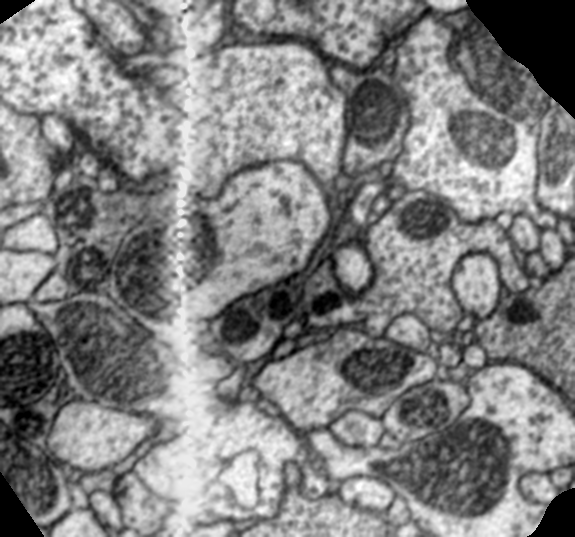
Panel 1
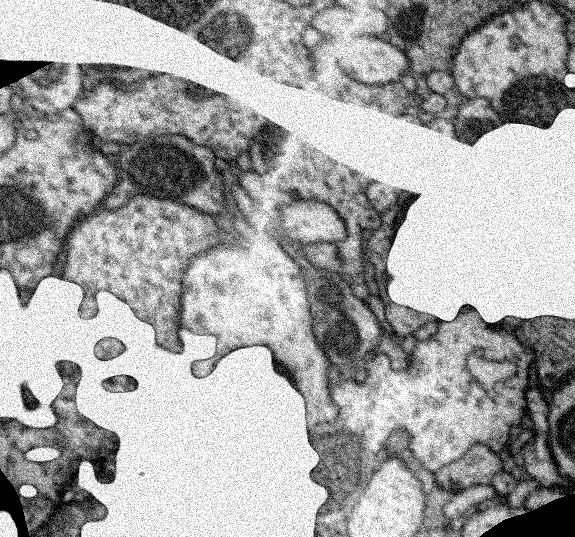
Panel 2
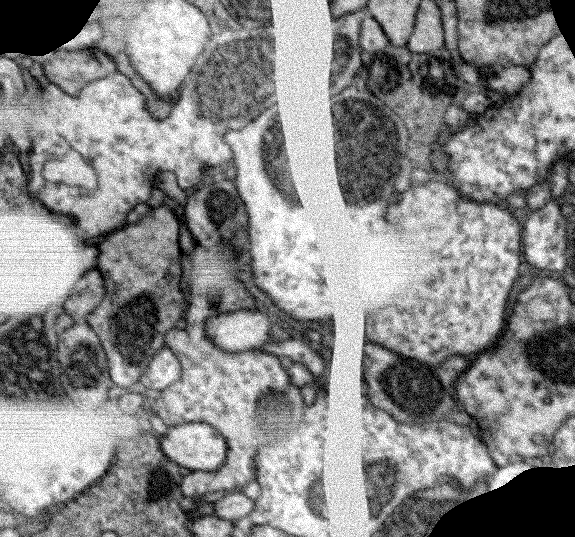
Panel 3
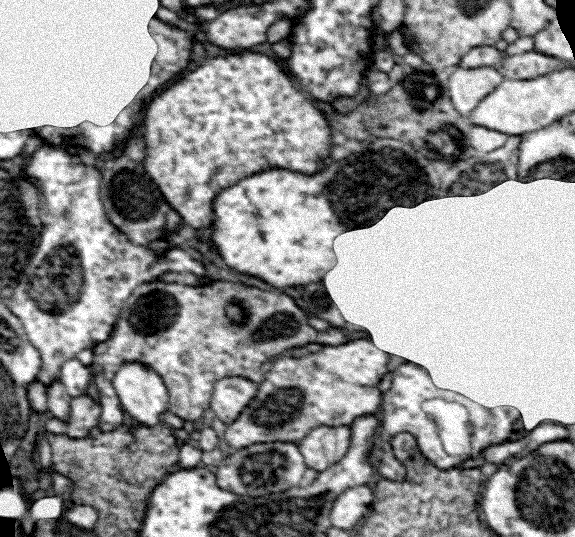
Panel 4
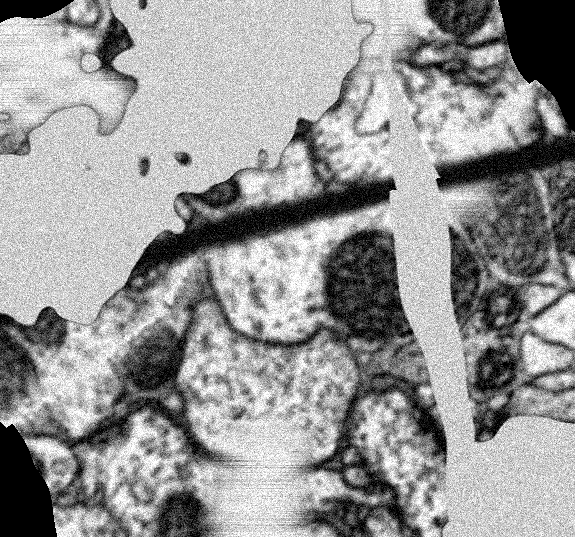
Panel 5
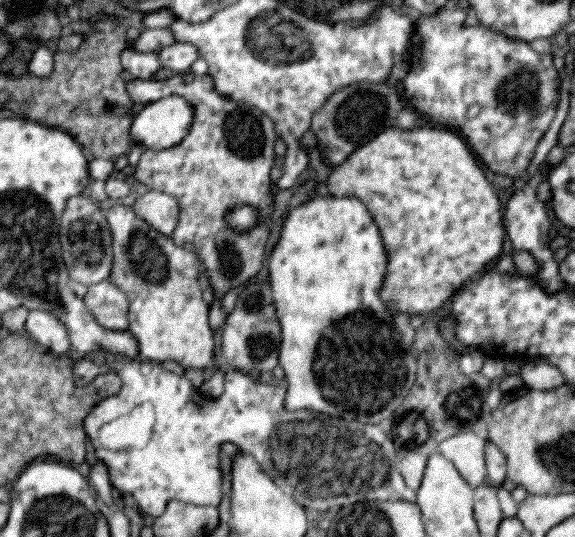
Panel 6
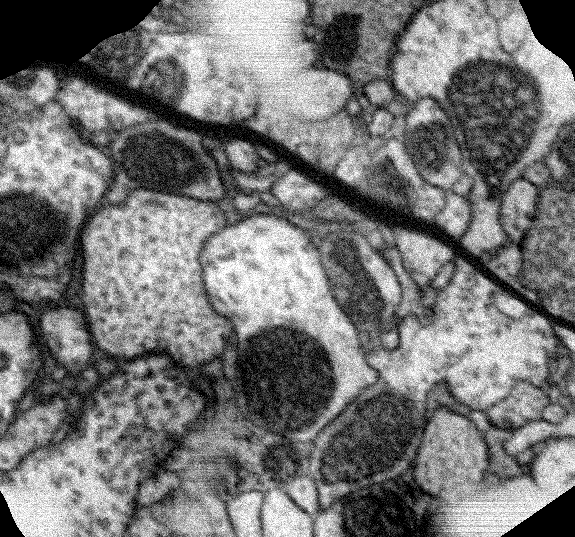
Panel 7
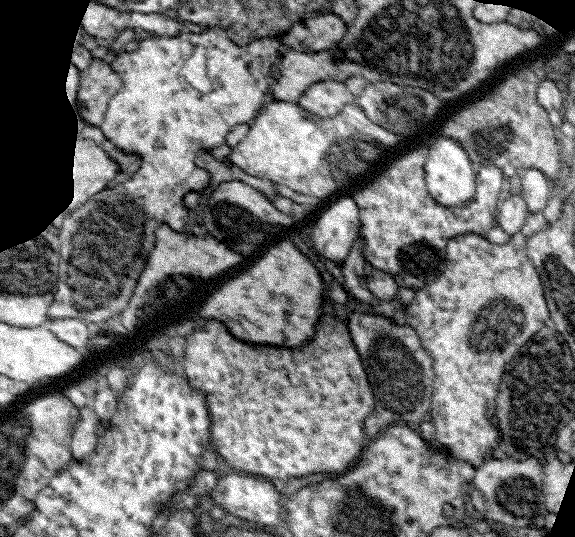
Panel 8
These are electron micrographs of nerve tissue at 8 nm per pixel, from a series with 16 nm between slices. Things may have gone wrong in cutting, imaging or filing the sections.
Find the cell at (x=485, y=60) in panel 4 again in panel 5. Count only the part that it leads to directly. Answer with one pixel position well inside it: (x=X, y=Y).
(x=557, y=381)

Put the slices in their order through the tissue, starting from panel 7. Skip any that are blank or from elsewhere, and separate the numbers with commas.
7, 8, 2, 3, 1, 5, 6, 4

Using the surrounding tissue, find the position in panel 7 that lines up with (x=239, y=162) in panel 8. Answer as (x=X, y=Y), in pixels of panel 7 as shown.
(x=417, y=278)

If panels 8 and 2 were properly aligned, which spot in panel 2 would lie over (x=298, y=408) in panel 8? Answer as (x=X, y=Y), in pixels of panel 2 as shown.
(x=127, y=275)

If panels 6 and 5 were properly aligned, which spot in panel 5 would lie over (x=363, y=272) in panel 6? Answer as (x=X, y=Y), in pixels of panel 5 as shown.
(x=296, y=316)

